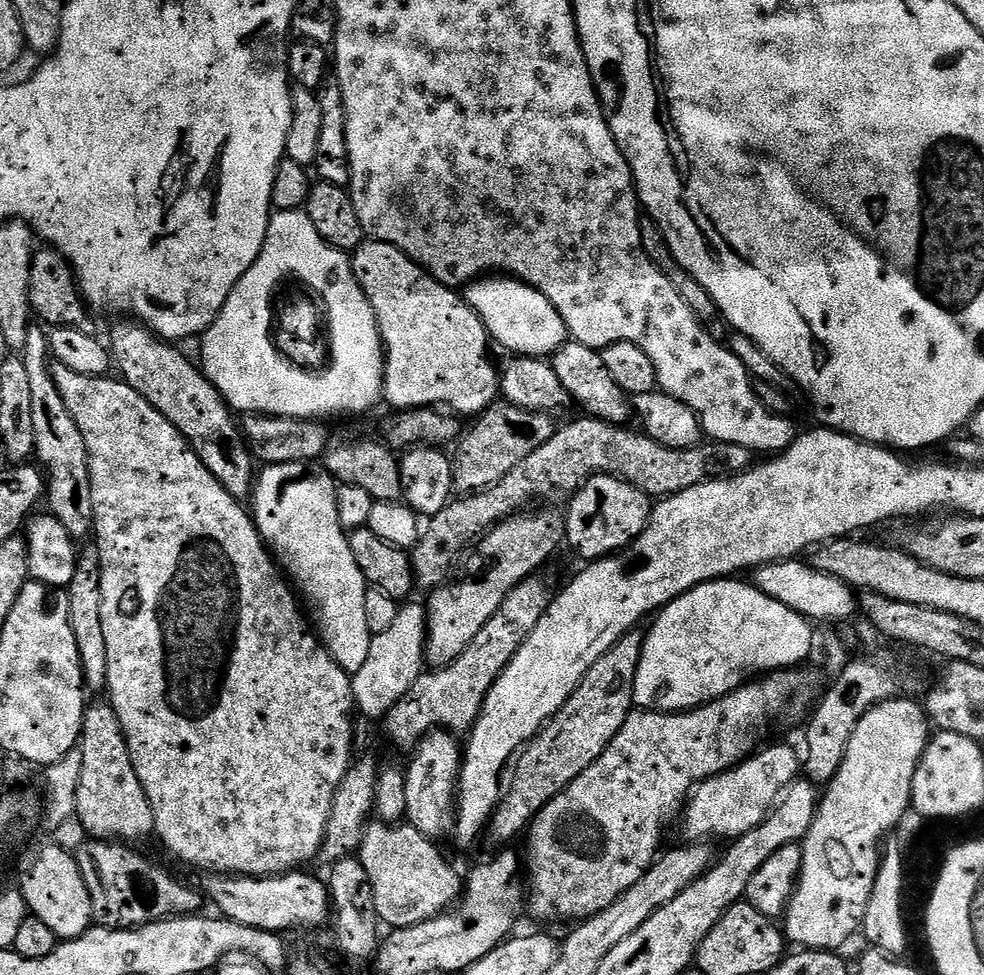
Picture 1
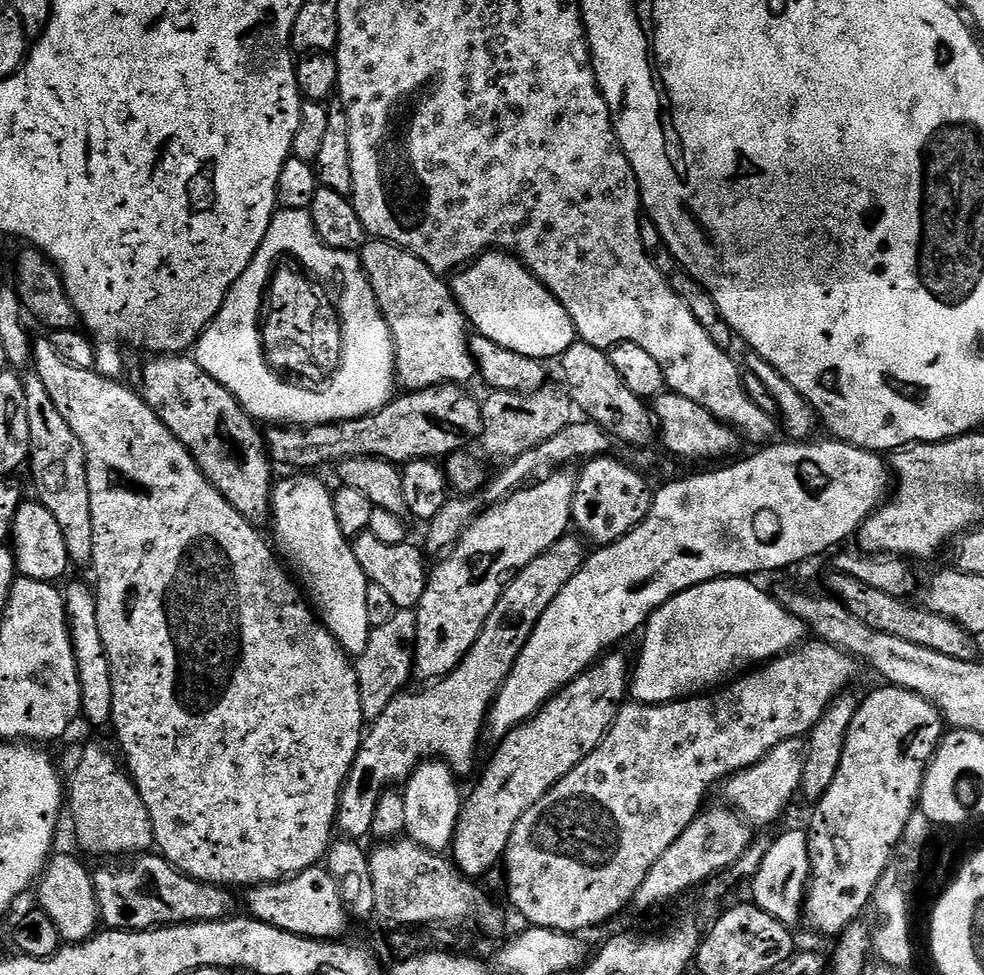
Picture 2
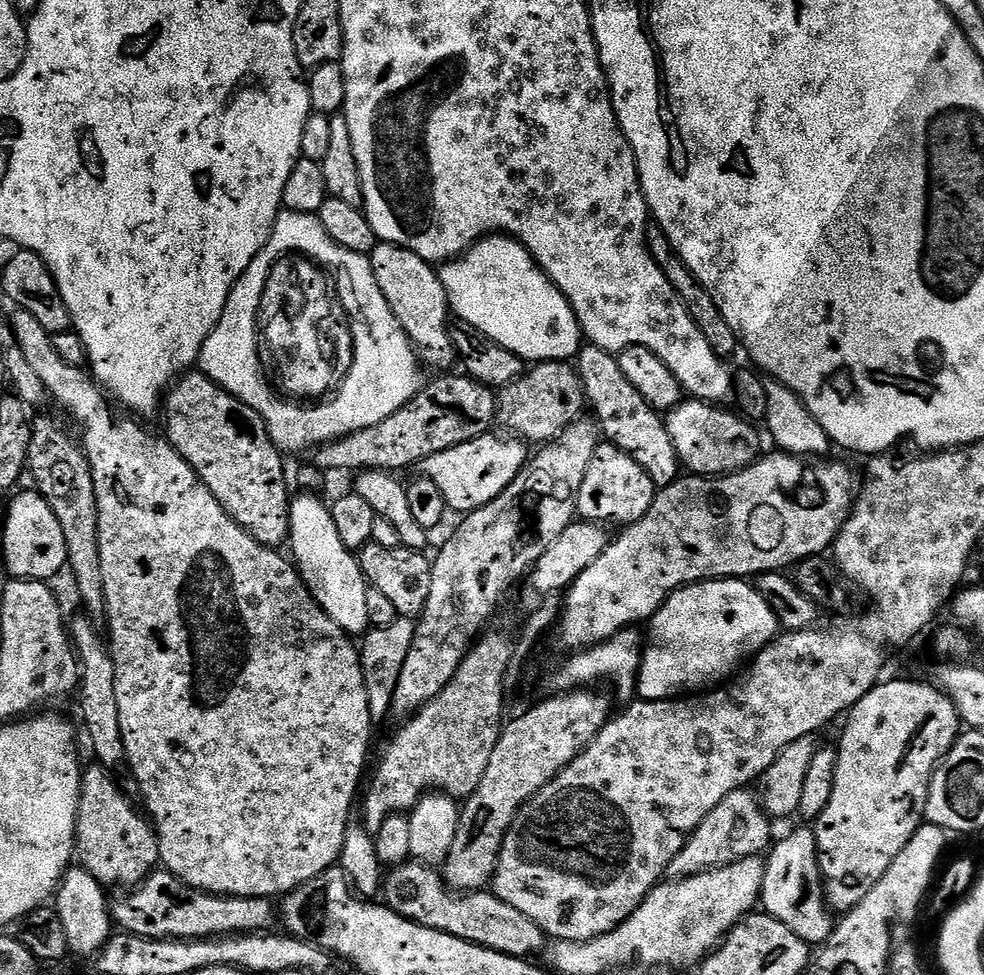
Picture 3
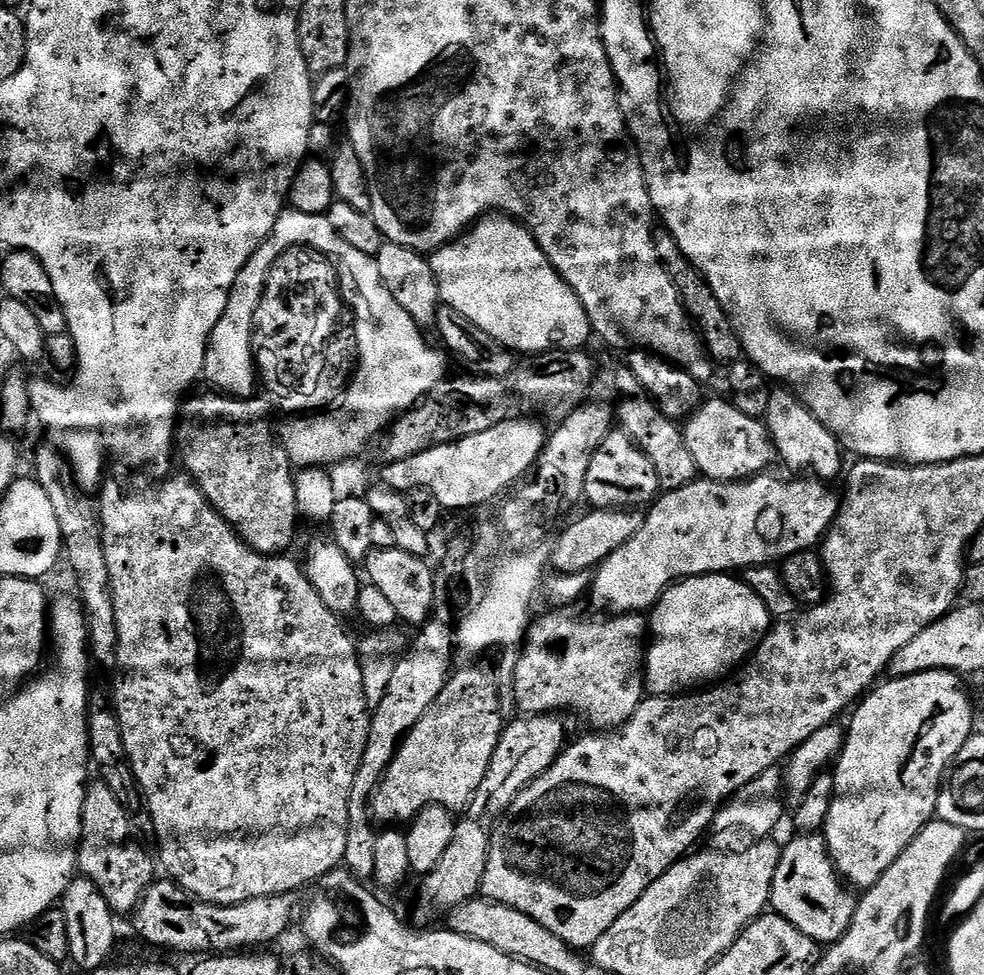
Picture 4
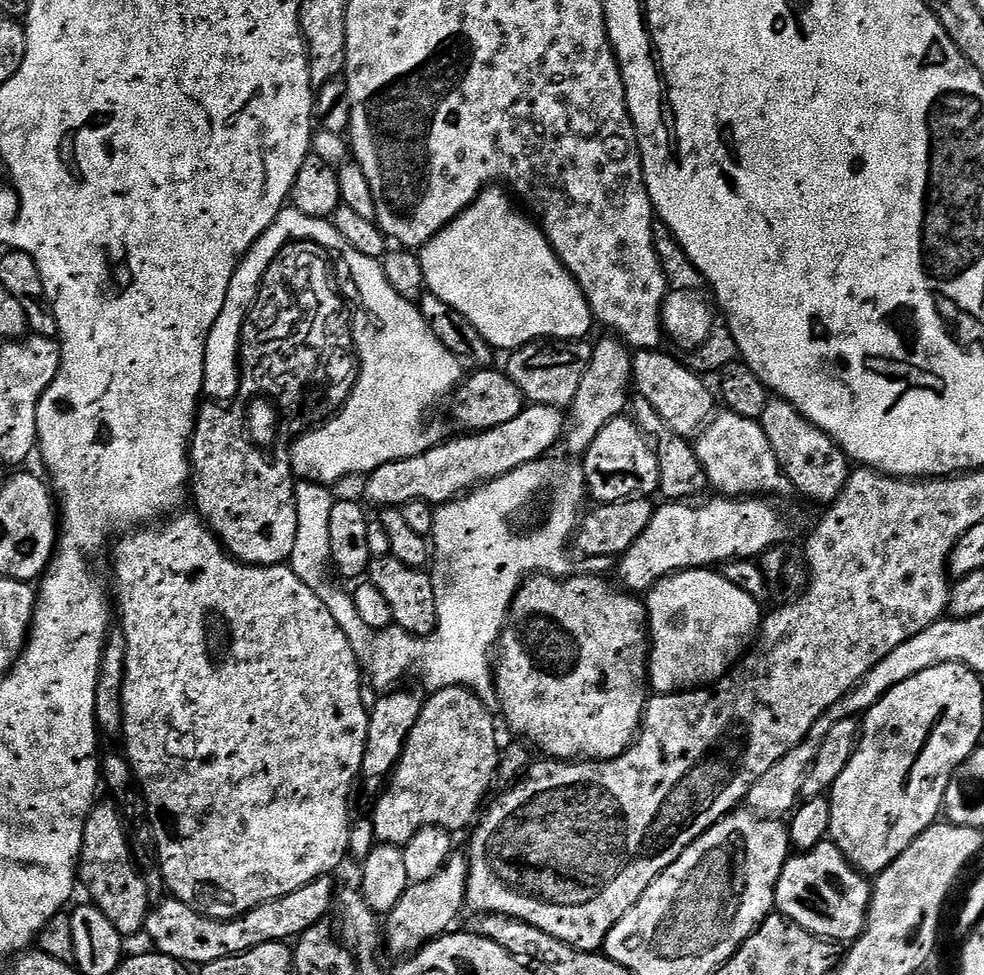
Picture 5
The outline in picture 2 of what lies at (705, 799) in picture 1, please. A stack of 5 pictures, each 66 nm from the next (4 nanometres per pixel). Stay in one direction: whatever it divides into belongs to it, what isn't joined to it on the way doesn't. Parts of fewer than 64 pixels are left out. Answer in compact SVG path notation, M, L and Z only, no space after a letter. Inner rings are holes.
M803 739L787 740L774 746L774 750L766 754L766 758L728 777L722 788L725 798L729 800L725 801L739 812L749 825L774 823L791 806L792 799L797 799L802 782L805 751L806 744Z

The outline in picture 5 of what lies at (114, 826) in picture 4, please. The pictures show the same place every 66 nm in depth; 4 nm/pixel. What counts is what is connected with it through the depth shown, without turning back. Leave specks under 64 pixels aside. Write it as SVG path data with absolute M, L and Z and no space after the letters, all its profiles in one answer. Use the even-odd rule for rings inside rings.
M97 803L92 813L86 818L82 850L80 851L80 867L78 880L88 887L91 903L95 904L106 918L125 938L141 935L144 923L150 911L150 893L145 873L136 869L132 861L132 848L128 845L128 836L124 833L126 820L121 815L121 809L115 803Z

